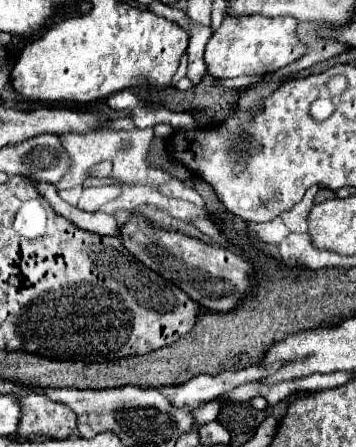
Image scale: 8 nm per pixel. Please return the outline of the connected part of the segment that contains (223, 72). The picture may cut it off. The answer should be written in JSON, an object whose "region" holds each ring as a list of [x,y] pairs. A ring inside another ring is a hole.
{"region":[[[225,17],[217,33],[205,47],[207,75],[215,79],[239,77],[239,75],[265,75],[279,67],[289,65],[305,53],[303,43],[295,37],[297,21],[291,17]]]}

